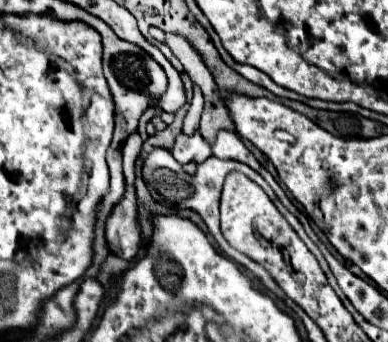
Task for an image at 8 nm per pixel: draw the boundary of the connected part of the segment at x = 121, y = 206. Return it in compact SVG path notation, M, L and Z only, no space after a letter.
M125 193L113 207L105 221L105 239L109 251L121 259L131 261L141 245L141 231L137 225L137 195Z

